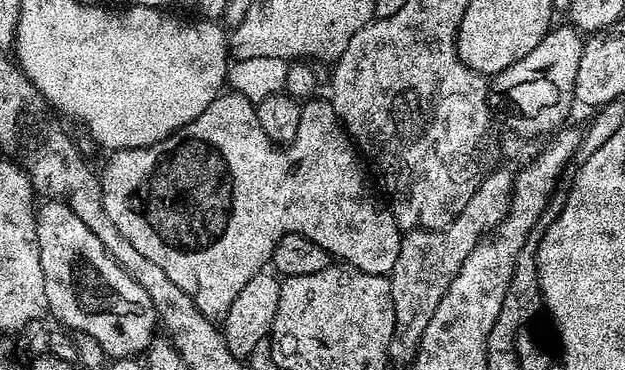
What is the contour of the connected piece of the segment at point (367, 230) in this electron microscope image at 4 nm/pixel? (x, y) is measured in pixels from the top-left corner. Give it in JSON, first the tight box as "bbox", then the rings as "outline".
{"bbox":[100,90,404,318],"outline":[[[233,90],[225,94],[219,94],[217,98],[210,103],[208,110],[200,114],[192,122],[188,122],[183,128],[177,128],[171,136],[164,138],[160,142],[152,142],[148,146],[139,148],[120,148],[109,153],[106,165],[100,168],[100,179],[102,182],[102,193],[104,194],[104,210],[108,210],[108,218],[144,254],[144,258],[152,258],[184,294],[196,302],[196,306],[203,314],[211,318],[225,317],[226,311],[232,306],[232,301],[236,299],[236,294],[244,290],[244,285],[254,277],[257,272],[263,271],[271,263],[271,256],[278,240],[282,236],[294,232],[296,235],[302,235],[310,239],[316,246],[320,246],[328,252],[331,257],[345,262],[351,268],[359,268],[368,274],[380,274],[386,276],[396,266],[396,254],[402,245],[404,235],[403,229],[399,228],[395,222],[394,216],[385,203],[378,201],[376,193],[370,189],[370,184],[366,181],[364,173],[358,169],[359,153],[356,151],[356,145],[350,139],[347,131],[338,119],[336,110],[329,102],[329,99],[311,98],[302,104],[302,117],[298,127],[298,137],[291,144],[285,146],[276,146],[264,134],[264,130],[258,121],[257,107],[248,98],[244,98],[239,92]]]}

